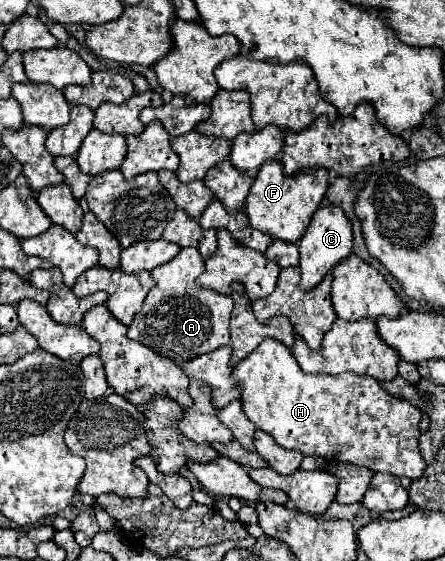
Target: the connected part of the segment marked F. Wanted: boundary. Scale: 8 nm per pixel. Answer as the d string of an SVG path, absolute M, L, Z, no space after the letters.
M266 161L256 173L254 183L250 187L250 195L246 199L246 215L258 231L266 231L272 239L296 243L308 227L312 213L322 203L326 189L328 171L324 167L302 169L296 175L286 175L282 171L280 161Z

